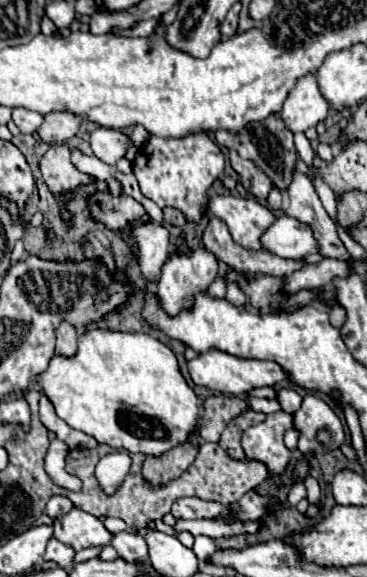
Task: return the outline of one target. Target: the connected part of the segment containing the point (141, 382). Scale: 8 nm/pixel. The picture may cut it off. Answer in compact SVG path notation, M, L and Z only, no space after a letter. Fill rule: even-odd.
M112 330L86 332L84 336L80 336L78 354L72 358L54 356L40 380L44 394L56 408L56 414L68 426L94 436L100 444L108 444L114 450L158 456L186 442L190 434L198 434L202 414L200 400L182 376L174 352L148 334L124 334Z

